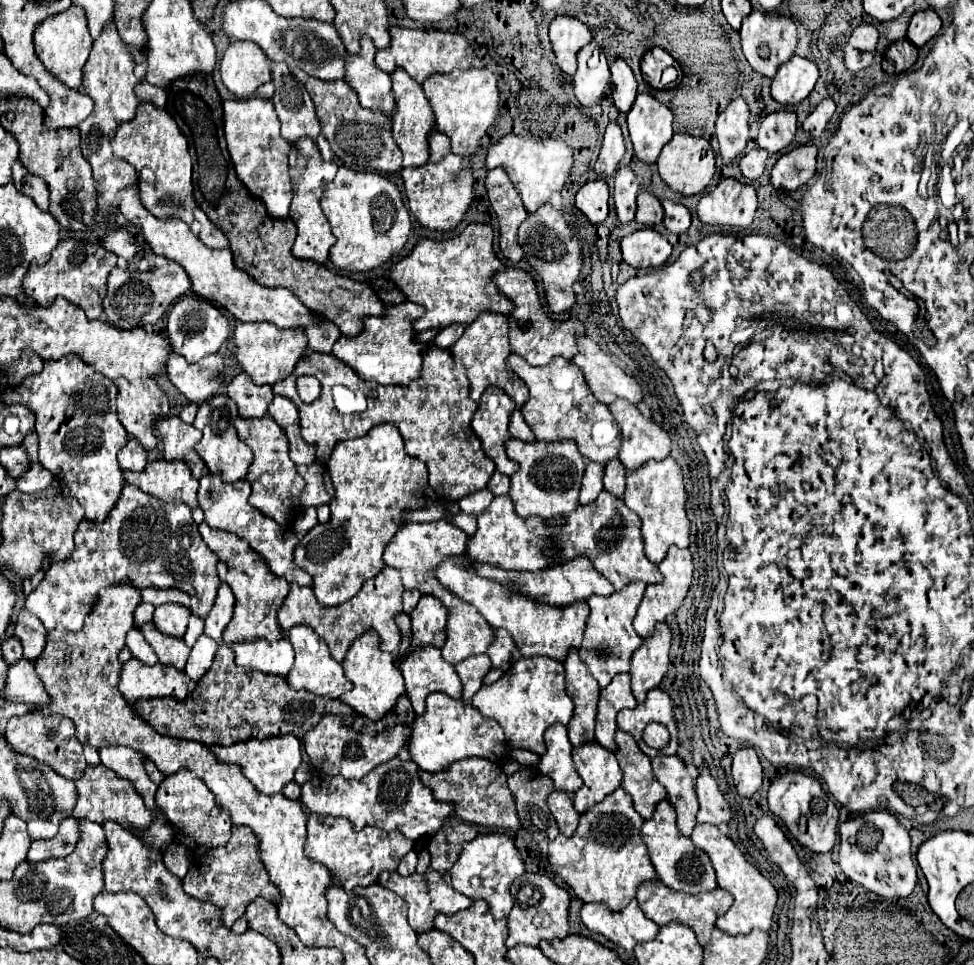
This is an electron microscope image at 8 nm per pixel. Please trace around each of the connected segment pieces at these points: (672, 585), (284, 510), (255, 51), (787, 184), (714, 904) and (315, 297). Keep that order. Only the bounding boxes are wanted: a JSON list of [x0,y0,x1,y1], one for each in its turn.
[[634,546,694,638],[236,414,306,526],[220,42,270,98],[772,146,816,192],[636,880,734,946],[166,74,384,336]]

